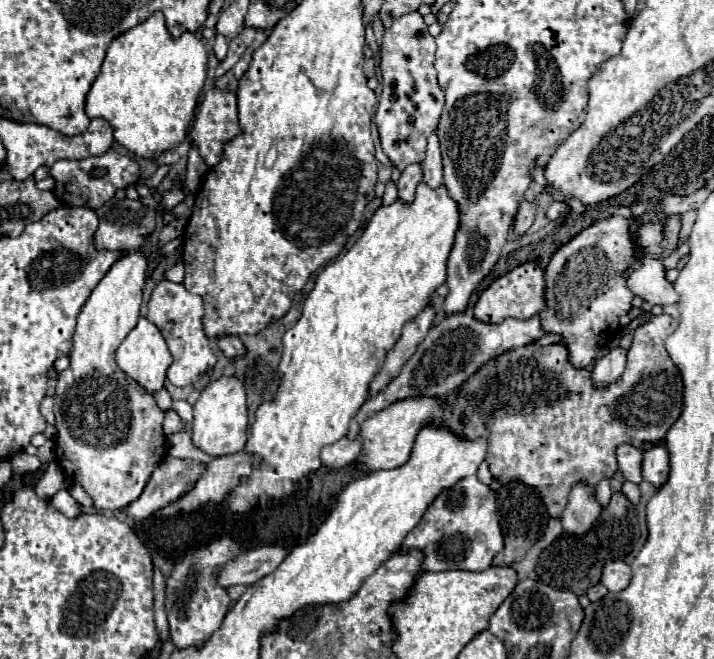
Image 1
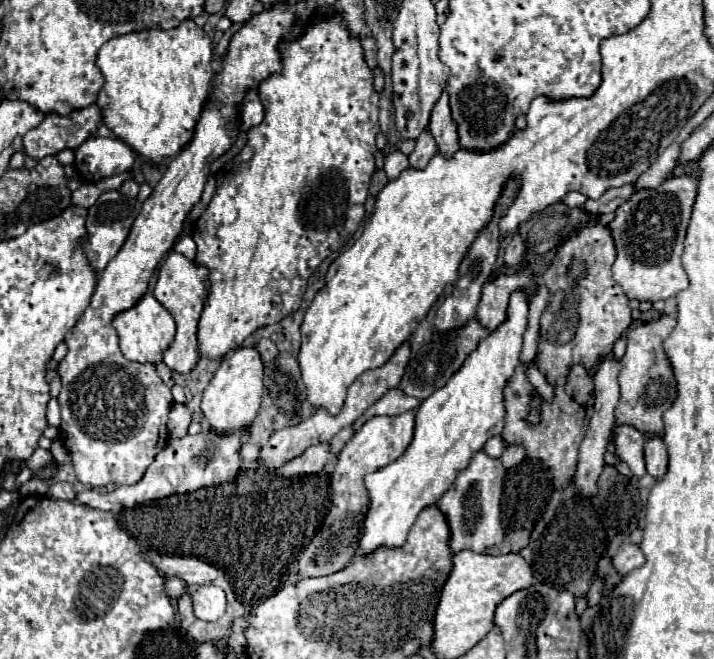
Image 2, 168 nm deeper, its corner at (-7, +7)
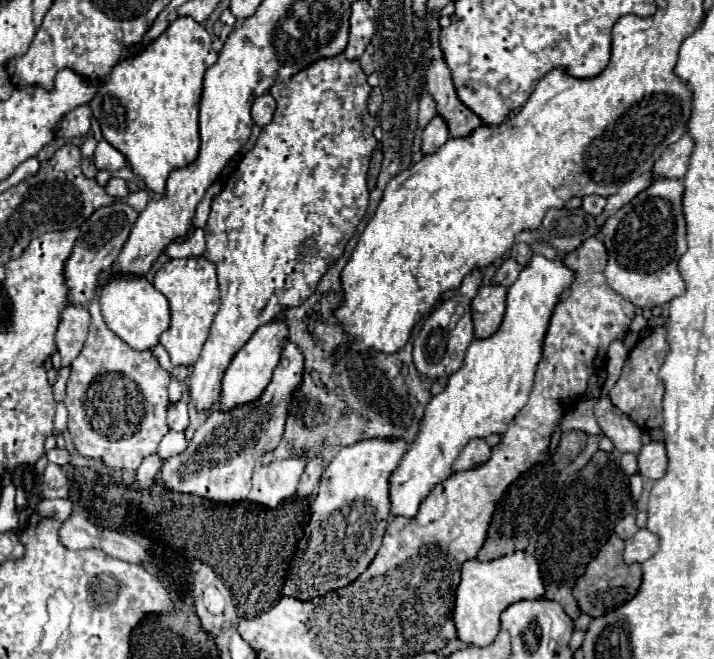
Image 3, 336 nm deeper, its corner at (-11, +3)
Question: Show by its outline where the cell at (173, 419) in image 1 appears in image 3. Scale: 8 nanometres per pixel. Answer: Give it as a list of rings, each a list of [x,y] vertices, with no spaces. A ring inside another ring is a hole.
[[[180,399],[168,405],[168,425],[172,431],[186,431],[188,427],[188,401]]]

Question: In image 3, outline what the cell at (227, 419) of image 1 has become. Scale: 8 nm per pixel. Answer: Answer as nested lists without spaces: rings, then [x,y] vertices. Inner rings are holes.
[[[278,317],[256,329],[256,333],[234,355],[230,367],[226,369],[226,375],[222,381],[222,395],[220,395],[222,409],[232,409],[232,405],[244,405],[244,403],[260,397],[260,393],[266,389],[268,381],[272,379],[272,371],[276,369],[276,365],[280,361],[282,343],[286,341],[286,335],[288,335],[288,325],[286,325],[286,321],[282,321]]]

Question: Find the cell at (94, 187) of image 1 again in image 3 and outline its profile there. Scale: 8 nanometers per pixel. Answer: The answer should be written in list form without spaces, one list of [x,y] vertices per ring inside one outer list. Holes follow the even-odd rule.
[[[100,141],[96,145],[94,161],[96,161],[98,169],[106,169],[106,171],[118,171],[118,169],[122,169],[126,165],[124,155],[118,149],[114,149],[108,141]]]

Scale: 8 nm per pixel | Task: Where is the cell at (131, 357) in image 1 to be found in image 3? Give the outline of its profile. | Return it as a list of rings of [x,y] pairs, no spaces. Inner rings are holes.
[[[110,269],[98,273],[98,301],[102,307],[102,317],[106,325],[130,347],[144,351],[152,349],[160,333],[170,325],[170,309],[168,299],[146,279],[132,273],[112,273]],[[122,285],[130,285],[126,293],[122,293]]]

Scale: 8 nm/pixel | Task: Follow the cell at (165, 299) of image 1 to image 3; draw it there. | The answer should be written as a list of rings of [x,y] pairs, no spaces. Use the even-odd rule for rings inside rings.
[[[202,255],[188,259],[170,259],[156,271],[154,287],[166,295],[172,313],[170,327],[160,335],[160,343],[168,351],[174,365],[190,367],[196,363],[196,357],[200,355],[200,349],[208,339],[210,323],[220,305],[216,267],[212,261],[204,259]]]

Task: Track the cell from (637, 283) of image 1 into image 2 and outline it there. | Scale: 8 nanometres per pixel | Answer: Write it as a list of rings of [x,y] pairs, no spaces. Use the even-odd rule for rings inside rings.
[[[682,175],[666,179],[656,189],[636,191],[624,205],[616,209],[616,219],[608,223],[618,249],[612,273],[614,281],[630,299],[654,303],[674,297],[688,287],[688,277],[682,269],[680,257],[684,251],[684,237],[696,195],[698,179]]]

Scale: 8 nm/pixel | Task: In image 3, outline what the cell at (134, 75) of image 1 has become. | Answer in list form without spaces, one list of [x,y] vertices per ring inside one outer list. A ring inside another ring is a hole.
[[[178,17],[156,41],[144,47],[142,53],[118,61],[110,73],[110,79],[90,101],[92,115],[98,119],[104,139],[126,157],[132,173],[158,195],[166,195],[166,179],[170,171],[190,165],[198,155],[198,107],[202,77],[204,71],[216,63],[216,57],[218,55],[212,49],[208,31],[192,17]]]

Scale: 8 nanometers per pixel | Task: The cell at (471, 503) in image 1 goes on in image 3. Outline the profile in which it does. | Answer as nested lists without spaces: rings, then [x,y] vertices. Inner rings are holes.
[[[472,439],[458,455],[458,459],[454,461],[452,469],[454,471],[464,471],[464,469],[472,469],[480,463],[484,463],[490,457],[490,447],[484,439]]]

